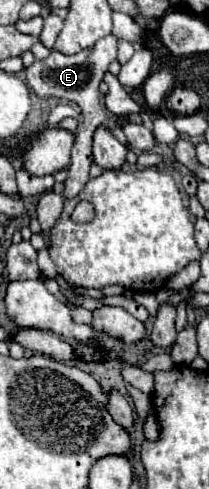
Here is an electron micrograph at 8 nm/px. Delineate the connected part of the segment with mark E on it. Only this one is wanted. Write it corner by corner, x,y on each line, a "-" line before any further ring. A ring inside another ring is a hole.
108,34
104,38
100,38
94,46
72,54
72,56
64,56
58,54
56,50
46,58
46,60
34,60
34,64
26,70
26,80
28,86
42,98
62,98
62,100
70,100
76,102
82,110
82,124
76,132
76,142
72,148
72,166
68,168
68,180
64,182
64,198
74,198
82,192
82,188
88,182
88,170
92,164
92,136
94,130
104,122
106,118
106,110
102,106
100,100
100,90
98,84
102,82
104,74
108,72
108,66
112,60
116,60
116,52
118,52
118,36

